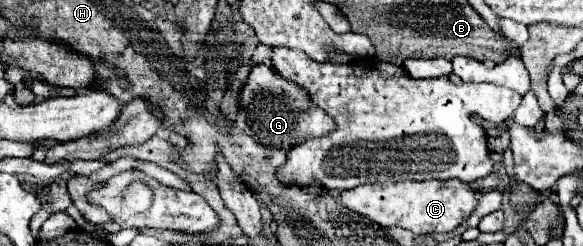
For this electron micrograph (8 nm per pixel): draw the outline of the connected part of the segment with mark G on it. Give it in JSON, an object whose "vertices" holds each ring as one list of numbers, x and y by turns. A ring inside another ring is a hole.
{"vertices":[[255,64,251,68,247,82,239,92,237,108,245,112,247,126,253,130,253,138,257,138,257,142,283,150,289,150,309,138,321,138,337,128,333,118,313,104,303,88,299,88,295,82,289,82,287,78,281,78,273,66,265,64]]}

